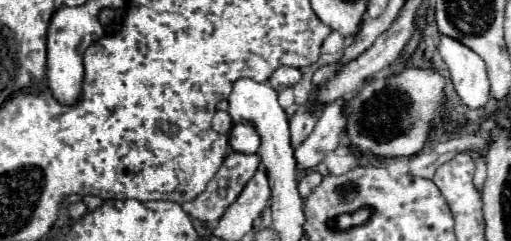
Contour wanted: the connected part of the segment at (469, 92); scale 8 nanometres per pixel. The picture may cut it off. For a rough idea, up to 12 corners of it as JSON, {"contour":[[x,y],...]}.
{"contour":[[440,37],[438,53],[462,103],[490,99],[482,57],[464,43]]}

